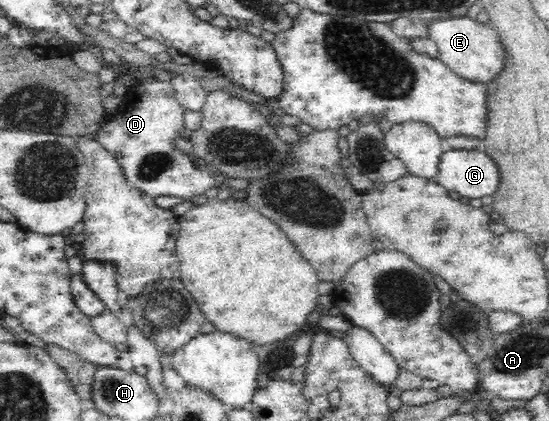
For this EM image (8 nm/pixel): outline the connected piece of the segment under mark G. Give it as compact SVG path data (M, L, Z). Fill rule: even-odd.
M480 150L442 153L436 182L464 198L490 200L500 184L498 165Z

